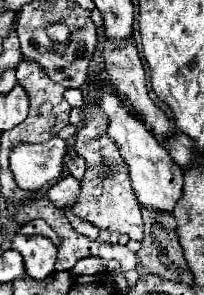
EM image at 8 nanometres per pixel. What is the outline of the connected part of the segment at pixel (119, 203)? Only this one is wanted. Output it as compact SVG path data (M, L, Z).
M91 99L89 113L85 115L83 127L77 133L75 151L85 157L87 161L87 173L81 181L81 195L79 201L73 205L73 213L79 219L85 219L99 227L101 231L129 235L129 239L141 241L143 239L143 221L141 221L141 207L139 201L131 189L129 173L125 167L125 161L121 159L115 143L105 135L105 115L101 115L101 109Z

